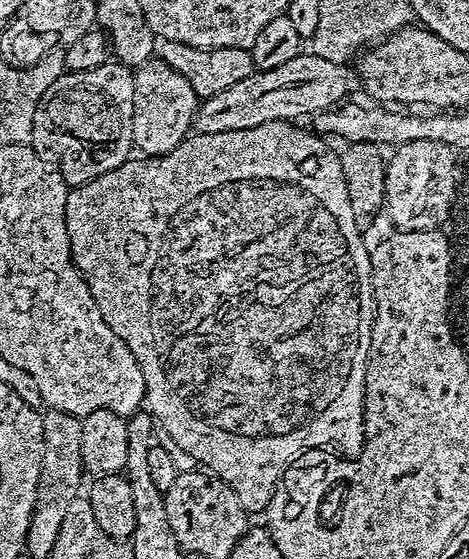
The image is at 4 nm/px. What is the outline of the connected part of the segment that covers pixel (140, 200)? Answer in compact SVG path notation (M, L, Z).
M290 120L271 121L263 126L253 127L251 130L227 130L217 134L196 132L168 153L162 153L159 157L144 156L139 159L143 161L129 159L121 167L117 167L89 183L72 188L68 192L67 206L65 207L65 219L71 240L71 257L75 261L75 266L79 268L79 272L86 276L87 283L91 287L91 294L95 296L95 302L105 319L105 323L109 323L109 327L113 327L113 331L129 347L129 351L133 351L133 355L141 367L143 378L147 384L146 408L161 426L162 432L173 435L173 439L177 439L178 445L185 447L185 451L189 451L189 455L193 455L196 463L202 466L204 470L220 477L225 483L229 483L229 487L233 487L237 499L241 499L241 507L245 507L248 514L251 515L262 514L266 510L269 499L275 490L275 484L279 481L279 476L300 453L314 450L316 447L338 447L344 454L347 452L347 455L357 455L363 446L365 367L369 355L371 328L375 322L375 292L371 282L371 255L363 242L361 226L355 221L353 207L349 207L349 187L345 187L345 171L341 171L339 153L336 150L331 150L326 145L328 142L320 134L310 128L307 128L308 130L302 129L301 125L292 123Z

